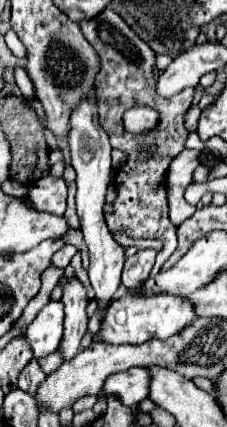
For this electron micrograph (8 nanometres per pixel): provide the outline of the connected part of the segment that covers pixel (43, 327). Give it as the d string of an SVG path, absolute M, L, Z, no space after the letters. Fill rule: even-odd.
M51 300L37 318L27 326L25 338L33 350L33 358L41 360L53 354L61 342L61 322L65 314L61 310L61 302Z

